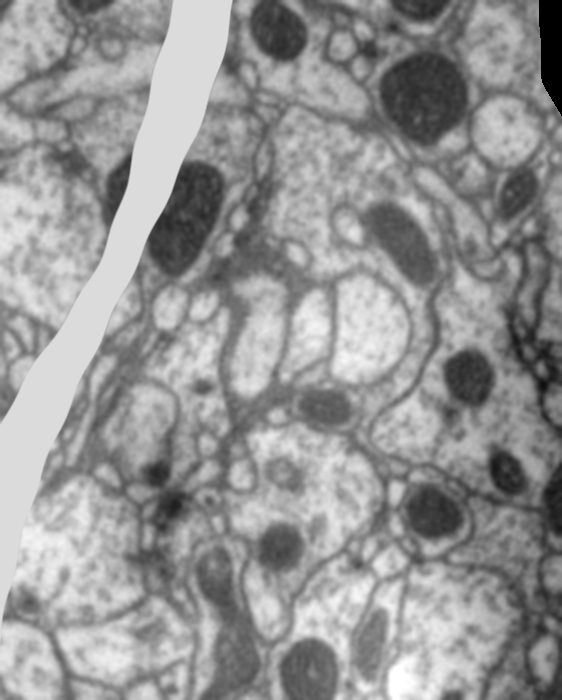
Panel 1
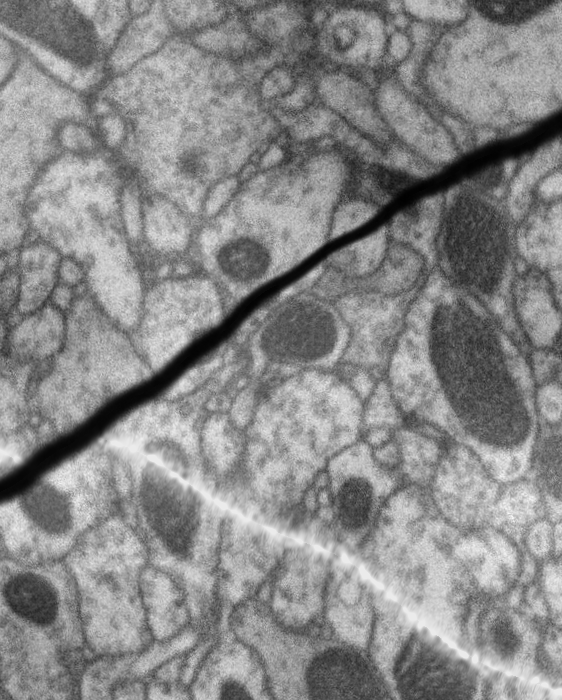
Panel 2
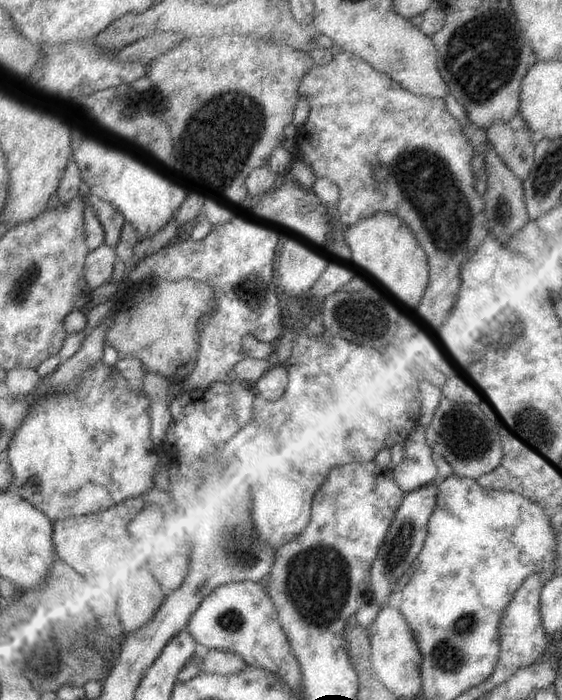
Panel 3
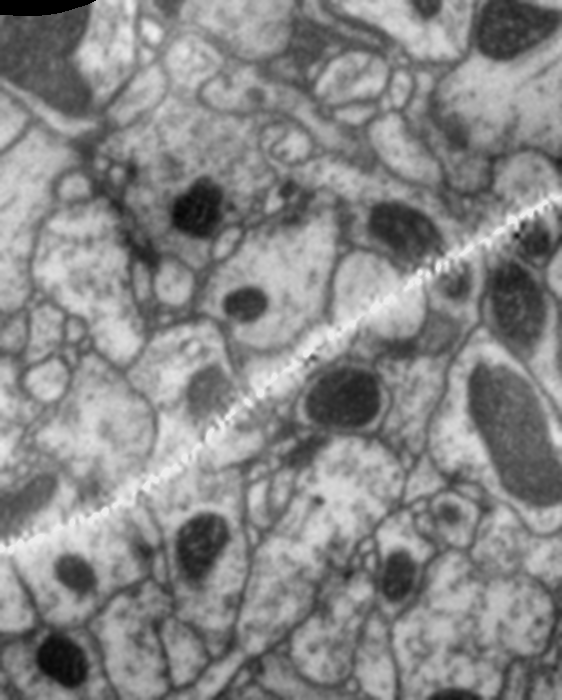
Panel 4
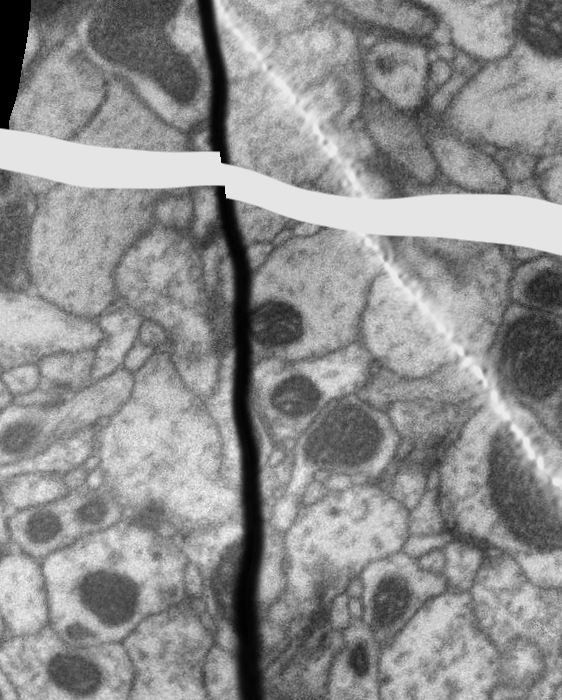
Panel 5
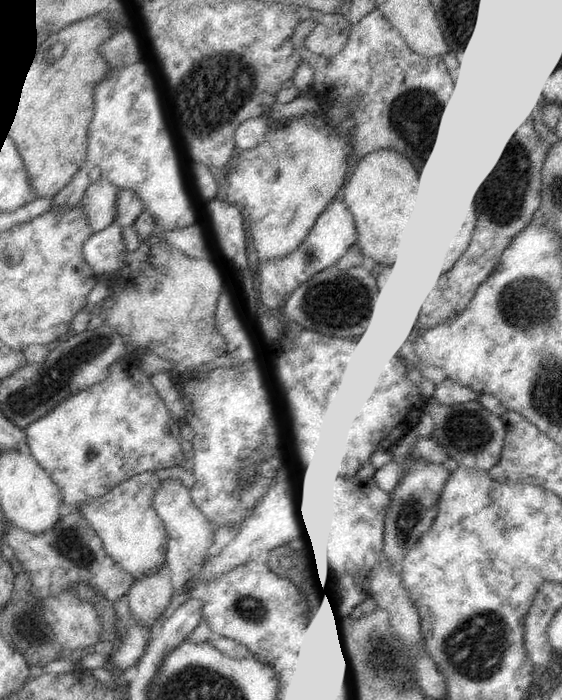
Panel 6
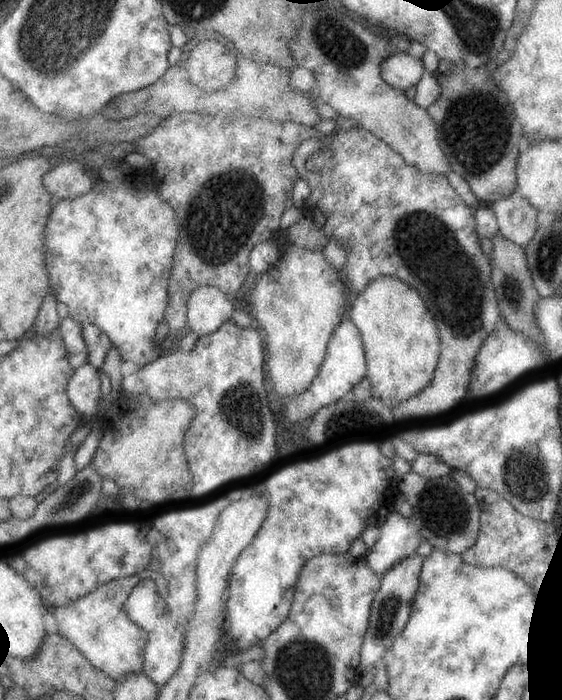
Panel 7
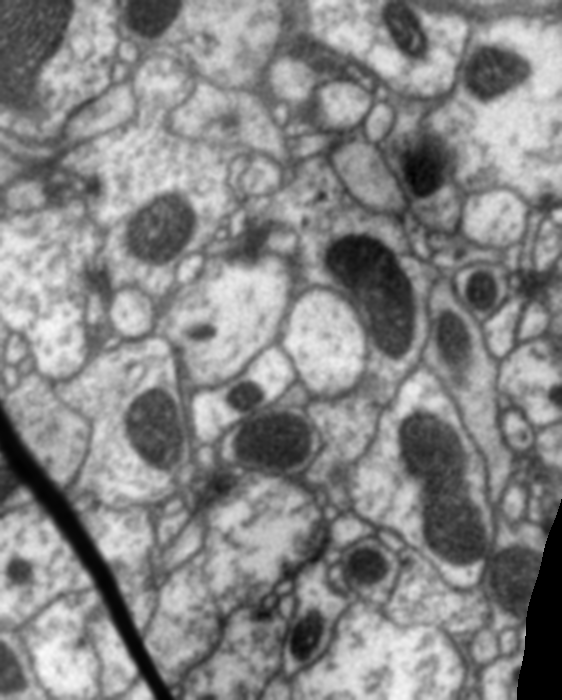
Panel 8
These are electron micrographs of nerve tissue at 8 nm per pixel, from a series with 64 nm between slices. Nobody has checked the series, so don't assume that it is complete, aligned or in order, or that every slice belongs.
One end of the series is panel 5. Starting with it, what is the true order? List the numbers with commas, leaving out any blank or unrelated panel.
5, 2, 4, 8, 6, 7, 3, 1

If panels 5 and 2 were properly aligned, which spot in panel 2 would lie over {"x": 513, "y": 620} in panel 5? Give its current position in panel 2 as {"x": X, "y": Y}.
{"x": 480, "y": 516}

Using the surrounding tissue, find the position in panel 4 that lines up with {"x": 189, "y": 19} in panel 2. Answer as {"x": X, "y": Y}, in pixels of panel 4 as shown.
{"x": 193, "y": 70}

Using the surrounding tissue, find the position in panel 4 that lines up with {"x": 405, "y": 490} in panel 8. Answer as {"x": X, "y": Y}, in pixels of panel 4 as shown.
{"x": 478, "y": 439}

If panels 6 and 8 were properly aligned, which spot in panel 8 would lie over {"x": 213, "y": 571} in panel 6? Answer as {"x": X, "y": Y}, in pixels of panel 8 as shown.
{"x": 135, "y": 696}

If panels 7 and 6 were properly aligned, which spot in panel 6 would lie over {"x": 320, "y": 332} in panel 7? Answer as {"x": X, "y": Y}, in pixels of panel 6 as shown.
{"x": 309, "y": 207}

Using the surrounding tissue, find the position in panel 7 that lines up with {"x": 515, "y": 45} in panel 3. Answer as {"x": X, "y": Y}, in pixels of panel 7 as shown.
{"x": 507, "y": 117}

